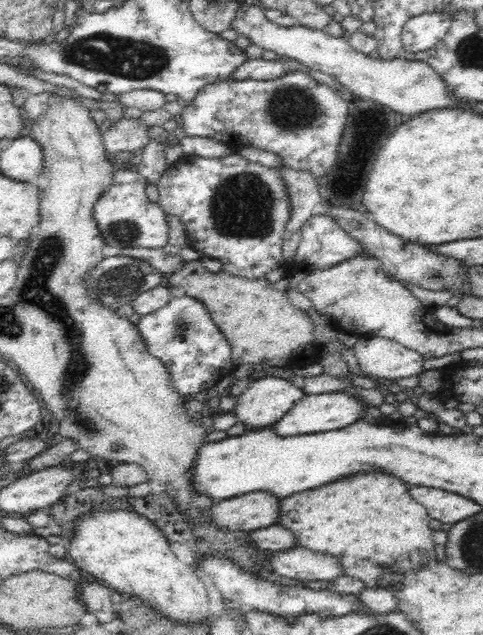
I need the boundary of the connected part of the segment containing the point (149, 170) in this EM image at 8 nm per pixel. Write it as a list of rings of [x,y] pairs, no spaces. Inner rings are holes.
[[[151,139],[138,158],[131,160],[135,171],[146,180],[146,184],[157,184],[165,171],[170,167],[165,161],[163,142]]]

